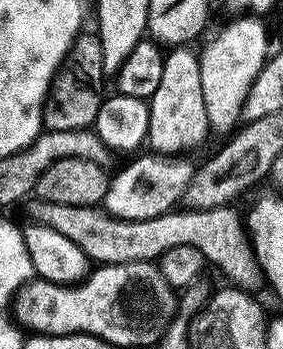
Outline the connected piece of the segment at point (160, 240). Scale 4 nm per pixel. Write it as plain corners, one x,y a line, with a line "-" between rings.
34,201
35,203
28,202
26,204
27,211
32,216
30,217
34,222
44,224
48,227
52,227
53,229
57,229
57,233
61,233
61,237
69,237
69,241
73,241
73,245
77,245
80,247
82,251
87,255
88,260
92,264
95,265
106,265
108,263
149,263
152,261
157,261
160,256
164,254
164,252
169,249
175,247
179,243
192,243
196,249
200,251
203,255
204,260
208,264
211,263
216,267
217,270
220,271
221,274
227,278
226,282
228,284
234,285
240,289
255,289
251,287
259,287
265,283
265,274
263,272
262,267
259,264
258,259
255,255
255,249
251,239
249,238
248,232
245,230
244,220
241,218
241,215
238,215
234,210
236,209
234,206
228,205
226,207
215,207
211,211
192,211
190,209
172,209
170,211
164,212
163,215
155,216
149,220
123,220
123,219
115,219
112,218
111,215
104,210
102,206
96,205
94,207
78,207
77,205
57,205
56,203
48,203
46,201

